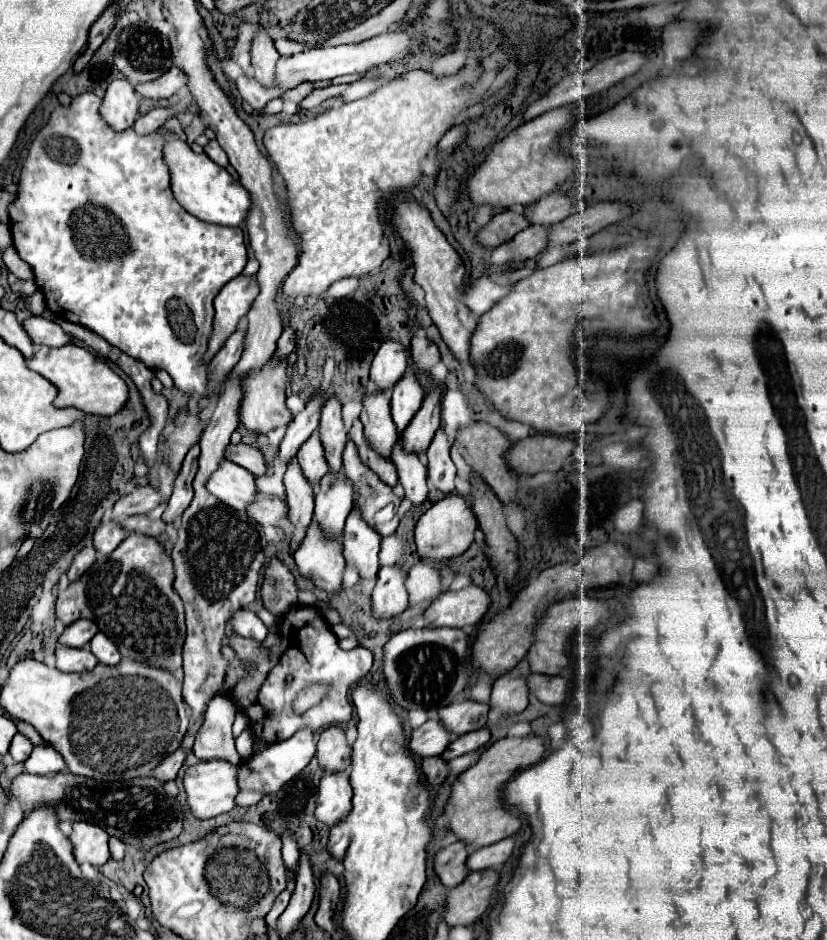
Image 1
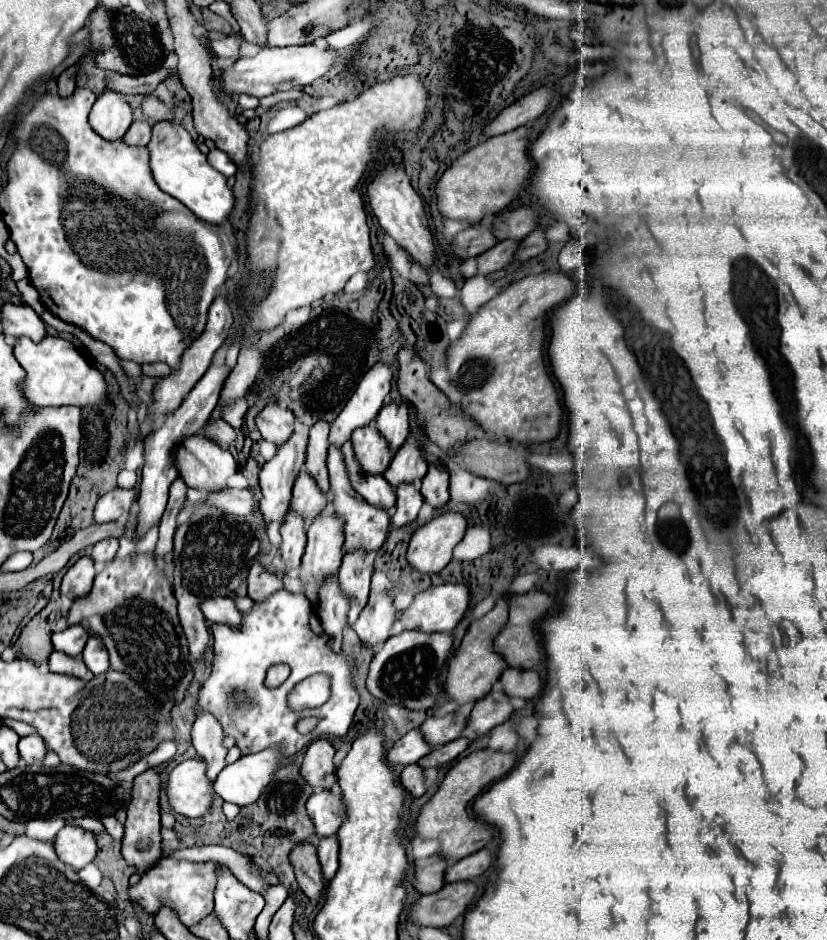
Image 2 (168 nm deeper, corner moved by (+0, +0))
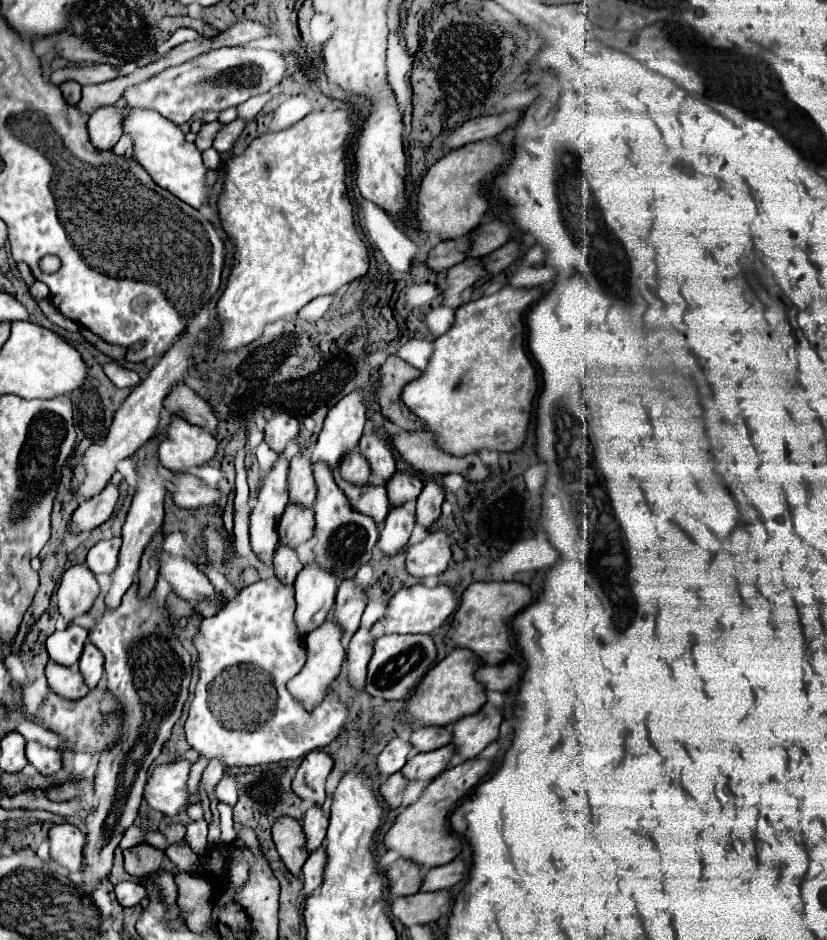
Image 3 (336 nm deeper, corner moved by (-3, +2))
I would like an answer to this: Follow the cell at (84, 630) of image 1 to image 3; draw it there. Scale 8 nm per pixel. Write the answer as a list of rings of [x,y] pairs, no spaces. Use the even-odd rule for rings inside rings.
[[[69,624],[63,632],[51,634],[47,638],[49,658],[61,666],[73,666],[81,658],[87,636],[89,636],[89,630],[77,624]]]

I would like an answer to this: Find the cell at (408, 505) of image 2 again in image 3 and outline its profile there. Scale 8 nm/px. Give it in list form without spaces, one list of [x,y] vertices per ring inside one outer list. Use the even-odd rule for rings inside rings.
[[[405,506],[391,508],[387,518],[385,518],[383,530],[379,530],[379,544],[377,544],[377,548],[385,556],[399,554],[409,542],[413,526],[415,526],[415,514],[411,510],[407,510]]]

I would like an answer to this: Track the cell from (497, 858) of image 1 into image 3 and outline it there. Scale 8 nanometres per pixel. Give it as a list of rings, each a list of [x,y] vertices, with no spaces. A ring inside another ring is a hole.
[[[451,860],[445,866],[437,866],[425,872],[423,884],[419,892],[435,892],[435,890],[449,890],[457,882],[463,880],[465,864],[461,860]]]

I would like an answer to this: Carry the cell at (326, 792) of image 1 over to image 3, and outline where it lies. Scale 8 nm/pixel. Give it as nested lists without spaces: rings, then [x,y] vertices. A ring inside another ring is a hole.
[[[311,806],[301,822],[301,828],[303,828],[303,834],[305,834],[305,848],[309,852],[321,848],[323,840],[325,840],[325,832],[327,832],[327,824],[329,824],[329,818],[323,814],[321,808],[317,806]]]

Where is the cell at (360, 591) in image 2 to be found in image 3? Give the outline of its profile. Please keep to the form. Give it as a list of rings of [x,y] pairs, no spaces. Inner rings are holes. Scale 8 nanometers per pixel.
[[[345,580],[337,592],[335,610],[331,612],[331,616],[335,616],[339,624],[343,624],[343,646],[347,646],[351,636],[357,632],[363,610],[365,610],[365,594],[357,590],[355,580]]]

